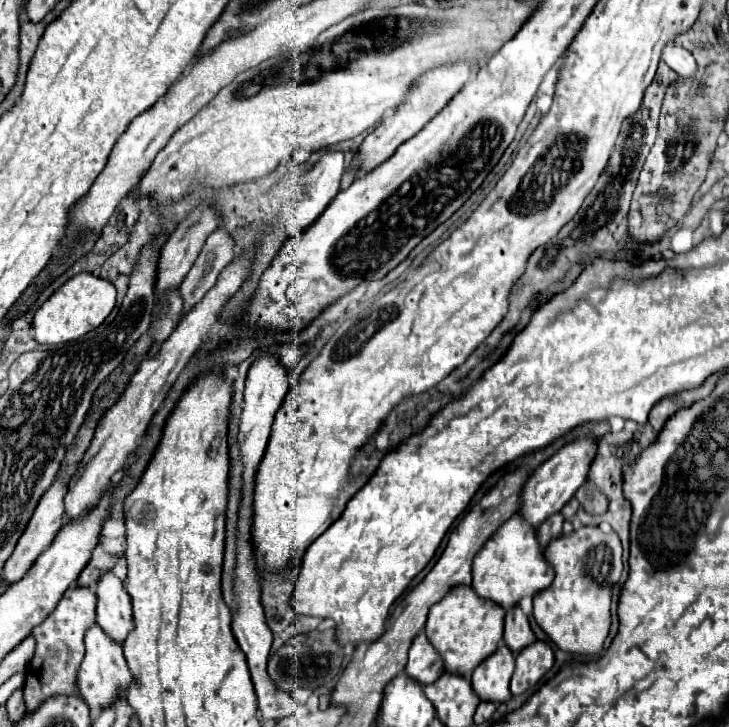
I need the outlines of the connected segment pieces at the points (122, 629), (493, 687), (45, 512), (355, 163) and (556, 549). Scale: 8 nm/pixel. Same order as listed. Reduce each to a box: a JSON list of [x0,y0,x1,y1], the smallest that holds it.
[[96,572,134,642],[472,644,514,702],[2,482,64,584],[350,62,472,172],[534,526,622,654]]

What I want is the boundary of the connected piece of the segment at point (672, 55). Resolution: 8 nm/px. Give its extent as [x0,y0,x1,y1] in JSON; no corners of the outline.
[662,42,696,78]

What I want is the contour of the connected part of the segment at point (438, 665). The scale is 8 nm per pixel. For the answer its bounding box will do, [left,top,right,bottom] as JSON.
[404,630,444,686]

